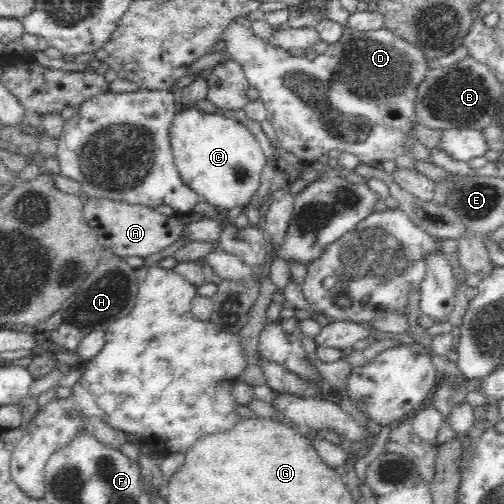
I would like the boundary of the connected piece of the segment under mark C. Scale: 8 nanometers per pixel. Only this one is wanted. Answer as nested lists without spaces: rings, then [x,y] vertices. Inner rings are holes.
[[[197,108],[179,111],[170,127],[170,140],[182,183],[201,200],[221,211],[240,207],[245,212],[253,204],[267,158],[254,134],[240,121],[224,114],[202,113]]]

